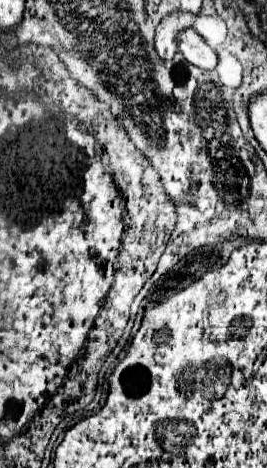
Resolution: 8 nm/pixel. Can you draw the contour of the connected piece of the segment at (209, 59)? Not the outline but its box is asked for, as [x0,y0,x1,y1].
[177,28,217,70]

